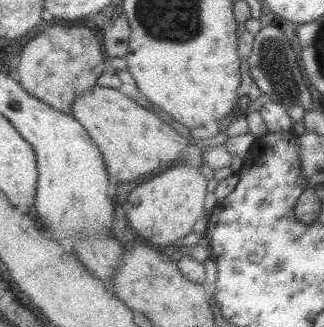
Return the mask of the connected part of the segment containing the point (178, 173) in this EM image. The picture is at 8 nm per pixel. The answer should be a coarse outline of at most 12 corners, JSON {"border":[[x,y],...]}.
{"border":[[184,161],[135,186],[124,214],[162,251],[204,214],[206,181]]}

